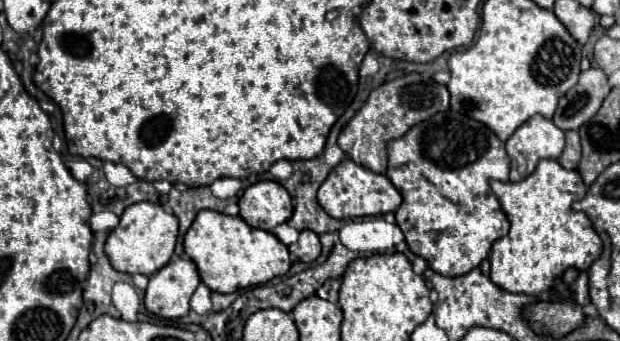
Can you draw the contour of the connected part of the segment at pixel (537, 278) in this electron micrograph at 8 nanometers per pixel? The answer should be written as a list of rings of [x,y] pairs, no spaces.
[[[542,159],[526,179],[516,183],[492,181],[490,187],[510,221],[508,235],[492,245],[488,257],[492,265],[490,277],[502,289],[510,293],[540,295],[548,291],[554,279],[568,267],[582,271],[600,257],[602,241],[598,233],[584,213],[572,209],[572,203],[586,195],[586,185],[578,171],[564,169],[554,159]]]

